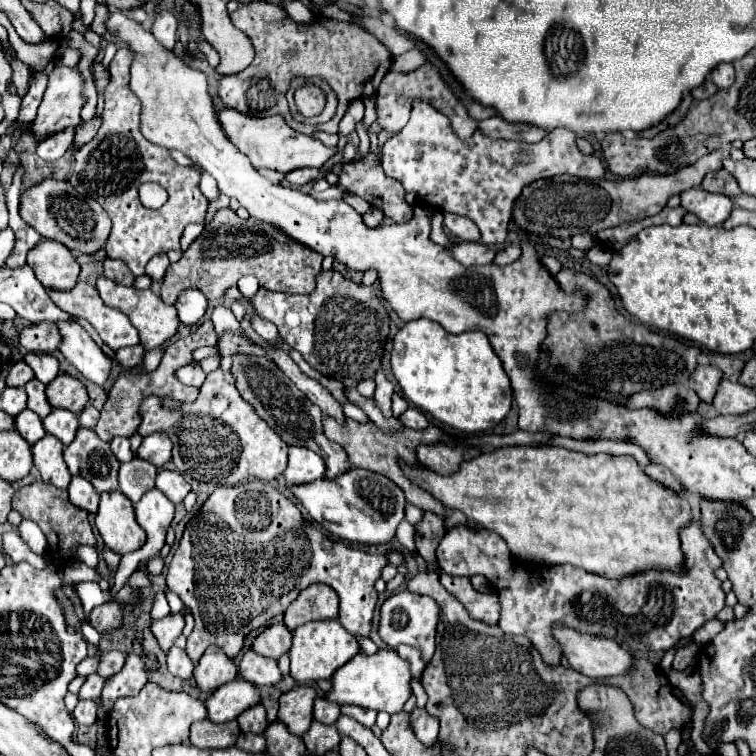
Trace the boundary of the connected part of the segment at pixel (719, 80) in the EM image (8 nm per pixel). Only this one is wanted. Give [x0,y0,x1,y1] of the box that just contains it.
[711,64,735,88]

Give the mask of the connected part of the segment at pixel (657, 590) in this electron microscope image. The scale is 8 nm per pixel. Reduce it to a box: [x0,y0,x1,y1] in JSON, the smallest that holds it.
[437,522,725,666]

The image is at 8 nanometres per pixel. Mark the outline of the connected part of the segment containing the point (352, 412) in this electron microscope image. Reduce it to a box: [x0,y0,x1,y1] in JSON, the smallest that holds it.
[342,404,369,423]

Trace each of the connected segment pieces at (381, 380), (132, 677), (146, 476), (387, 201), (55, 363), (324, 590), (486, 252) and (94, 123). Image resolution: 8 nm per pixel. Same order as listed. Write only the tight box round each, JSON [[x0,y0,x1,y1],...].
[[373,370,393,418],[99,654,147,716],[119,456,157,504],[337,154,411,222],[25,352,59,384],[285,584,339,632],[447,242,495,266],[73,114,103,154]]

